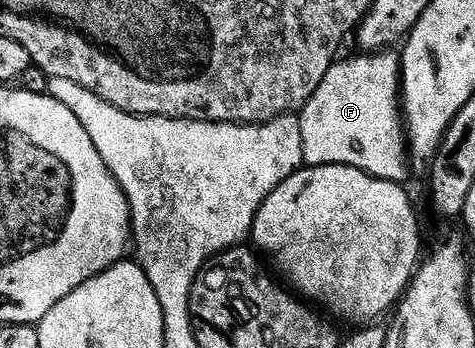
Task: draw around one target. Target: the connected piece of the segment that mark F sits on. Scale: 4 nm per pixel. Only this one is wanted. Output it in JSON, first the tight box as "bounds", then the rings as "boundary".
{"bounds":[298,50,408,181],"boundary":[[[381,50],[359,54],[360,56],[352,56],[349,60],[344,60],[345,58],[337,59],[336,63],[332,65],[331,70],[326,74],[326,78],[322,78],[322,86],[318,86],[318,90],[314,90],[314,94],[308,99],[306,106],[300,109],[298,113],[302,126],[302,154],[304,155],[305,165],[345,164],[383,180],[407,181],[408,168],[404,165],[404,156],[406,160],[406,128],[402,123],[402,60],[397,53],[396,56],[394,53],[395,51],[392,50]]]}

